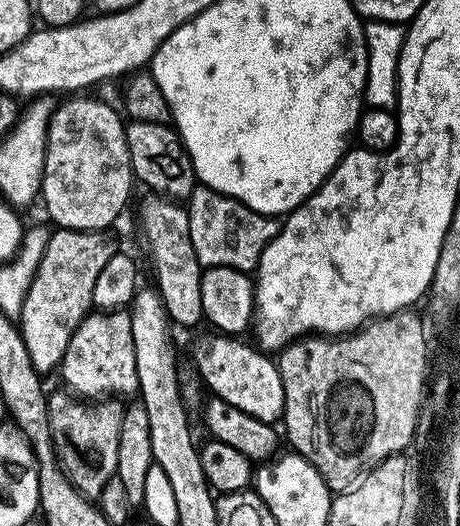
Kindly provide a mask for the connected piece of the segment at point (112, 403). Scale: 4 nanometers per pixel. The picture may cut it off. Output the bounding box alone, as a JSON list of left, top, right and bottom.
[46,391,123,499]

